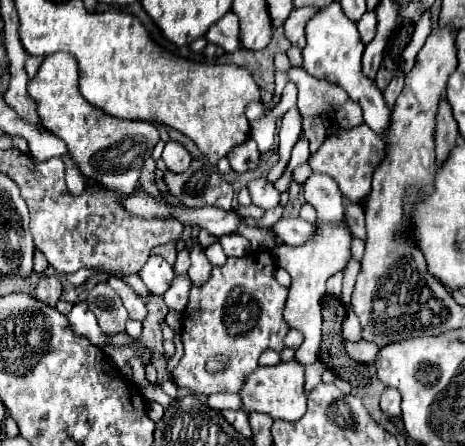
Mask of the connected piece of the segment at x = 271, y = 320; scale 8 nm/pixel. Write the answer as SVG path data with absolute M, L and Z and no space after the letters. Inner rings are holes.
M250 252L242 258L228 258L222 268L212 268L212 276L204 286L192 286L182 316L184 356L172 372L172 380L180 388L188 388L196 396L238 392L242 380L258 366L264 350L284 350L284 336L290 330L282 316L288 290L276 282L274 270L276 264L270 252ZM212 354L230 356L230 366L224 372L210 374L206 360Z

